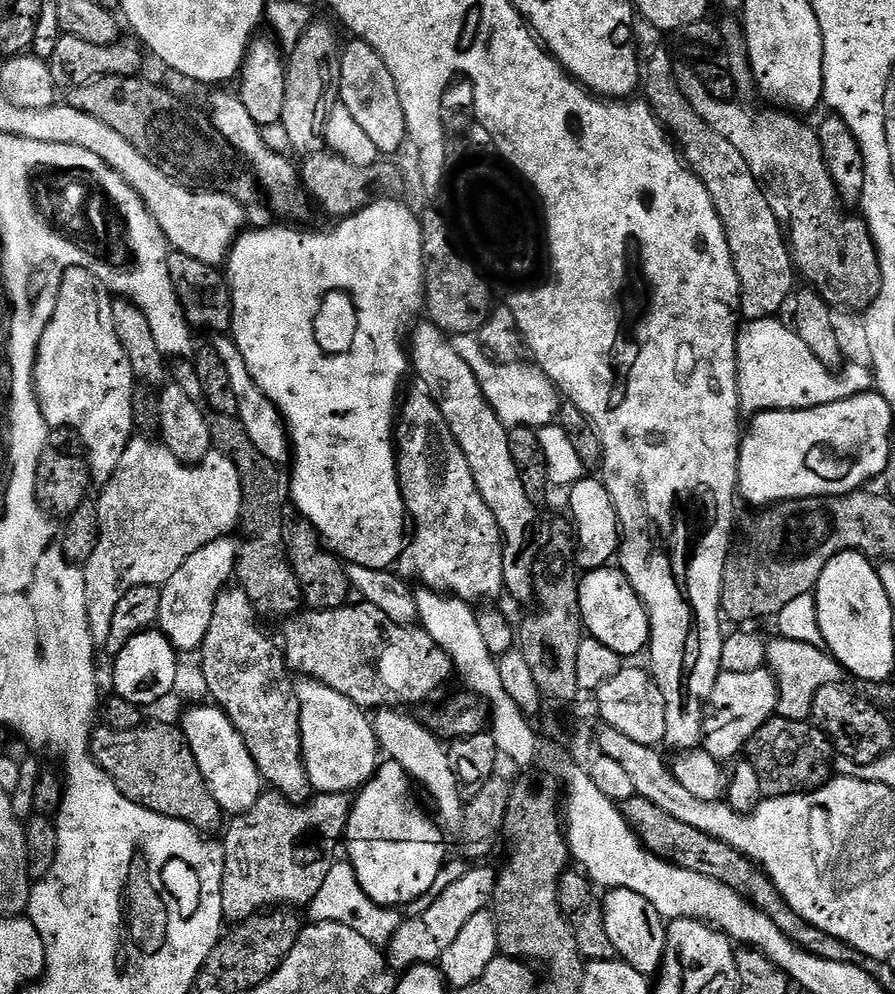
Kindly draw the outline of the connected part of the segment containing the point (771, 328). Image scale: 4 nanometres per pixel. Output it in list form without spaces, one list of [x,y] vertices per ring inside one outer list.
[[[780,318],[749,320],[737,331],[736,377],[740,406],[748,414],[826,406],[874,388],[872,368],[845,363],[837,374],[824,366],[802,342],[796,329],[787,323],[784,325]]]

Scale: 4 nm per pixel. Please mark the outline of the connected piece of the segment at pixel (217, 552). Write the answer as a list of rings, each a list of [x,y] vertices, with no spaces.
[[[226,535],[221,540],[202,546],[198,554],[190,554],[190,558],[186,558],[182,570],[178,570],[174,578],[162,585],[158,628],[181,653],[195,653],[204,643],[206,630],[210,630],[210,618],[214,618],[216,599],[233,579],[238,544],[232,539],[231,535]]]

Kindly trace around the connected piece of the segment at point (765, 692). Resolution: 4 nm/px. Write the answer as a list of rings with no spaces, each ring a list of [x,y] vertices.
[[[767,667],[750,670],[750,674],[721,671],[719,678],[714,682],[712,699],[706,704],[703,751],[710,753],[713,758],[721,762],[732,759],[735,761],[745,751],[750,737],[767,720],[773,719],[779,697],[776,678]]]

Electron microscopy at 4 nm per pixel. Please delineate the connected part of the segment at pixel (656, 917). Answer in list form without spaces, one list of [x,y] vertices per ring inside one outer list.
[[[613,888],[605,891],[602,903],[606,934],[610,934],[610,942],[614,942],[617,957],[643,976],[655,977],[664,962],[664,943],[668,937],[664,917],[650,906],[650,902],[646,902],[646,898],[642,898],[642,894],[634,894],[634,890]]]

